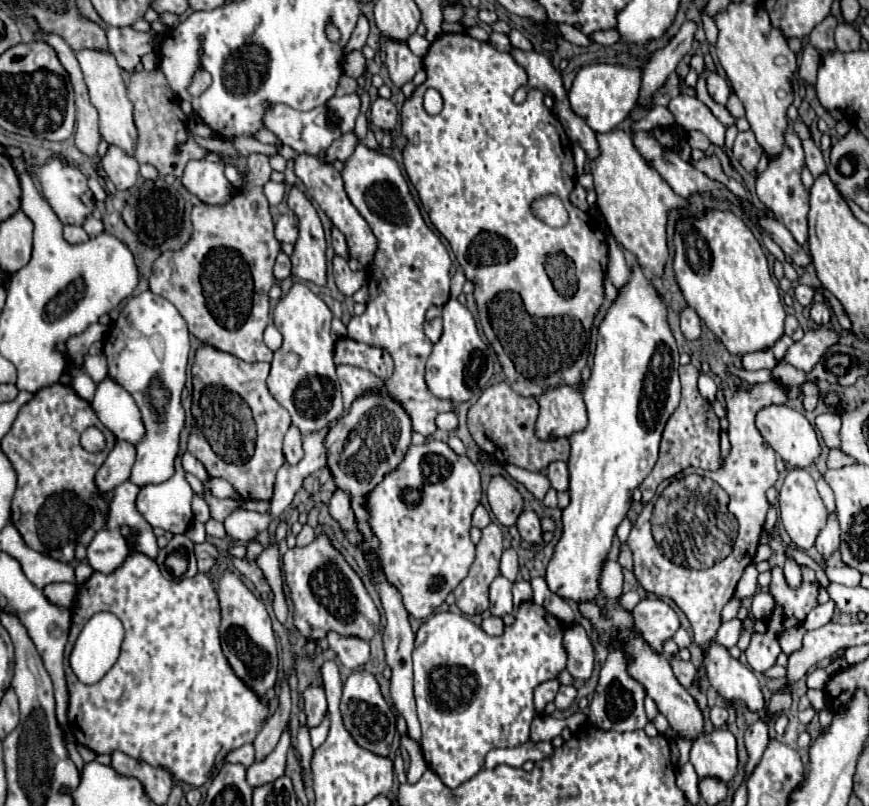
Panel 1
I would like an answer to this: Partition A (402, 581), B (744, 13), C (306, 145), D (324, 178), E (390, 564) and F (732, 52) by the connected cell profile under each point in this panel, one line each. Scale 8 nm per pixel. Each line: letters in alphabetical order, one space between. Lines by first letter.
A E
B F
C
D

